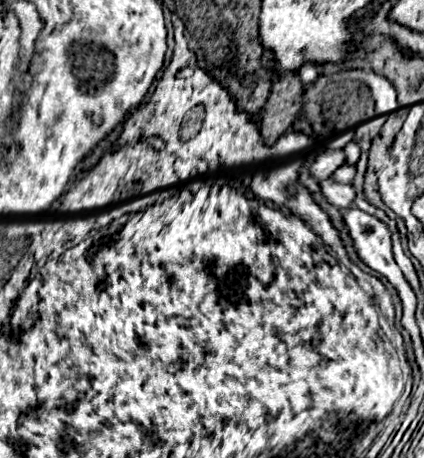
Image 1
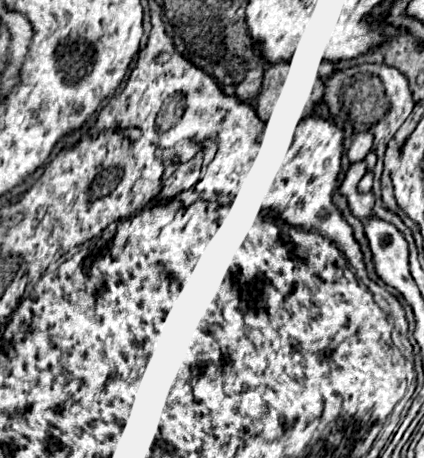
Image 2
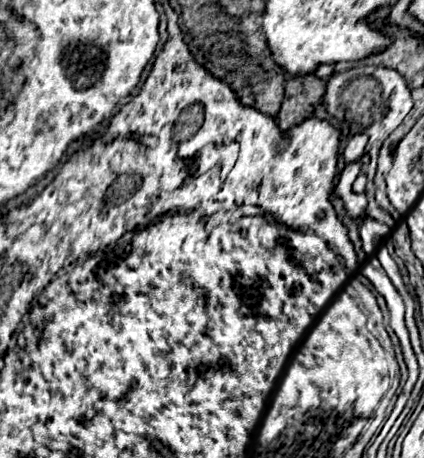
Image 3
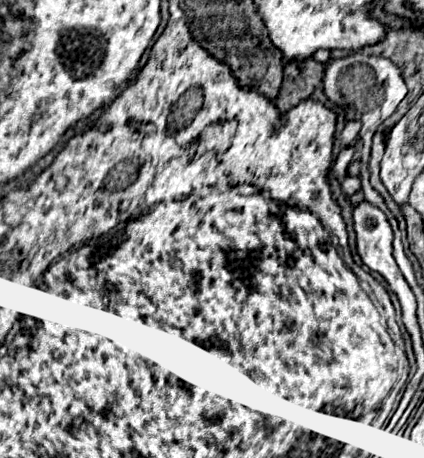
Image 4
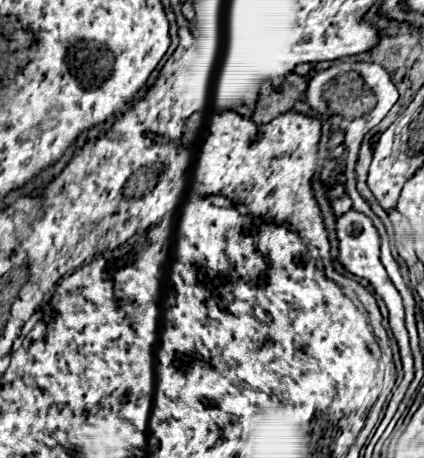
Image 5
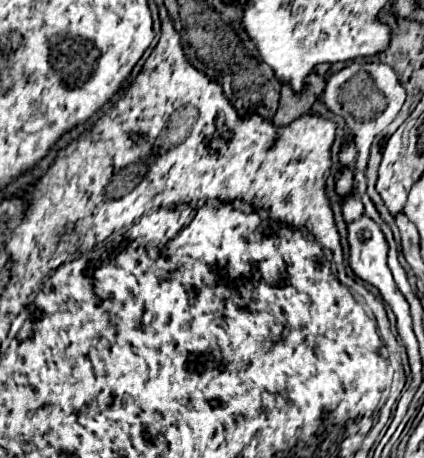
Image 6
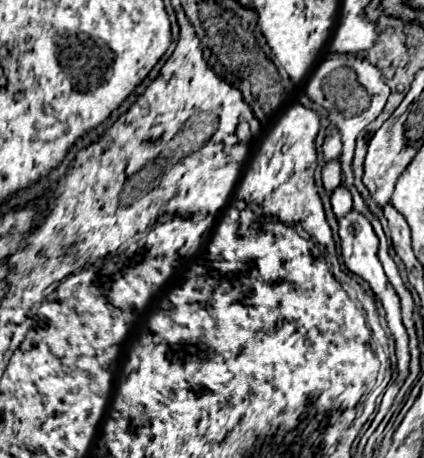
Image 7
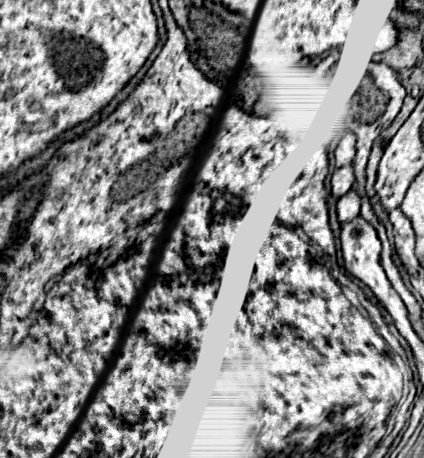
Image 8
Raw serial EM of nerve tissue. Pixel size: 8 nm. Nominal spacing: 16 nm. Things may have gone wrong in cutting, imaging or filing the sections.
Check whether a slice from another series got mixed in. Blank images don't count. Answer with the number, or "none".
none

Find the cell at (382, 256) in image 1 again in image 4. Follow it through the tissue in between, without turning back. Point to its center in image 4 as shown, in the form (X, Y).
(373, 232)

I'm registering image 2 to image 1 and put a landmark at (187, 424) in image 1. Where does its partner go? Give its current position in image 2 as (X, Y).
(198, 433)

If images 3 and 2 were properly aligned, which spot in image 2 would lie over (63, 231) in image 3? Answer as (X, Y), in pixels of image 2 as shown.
(52, 225)

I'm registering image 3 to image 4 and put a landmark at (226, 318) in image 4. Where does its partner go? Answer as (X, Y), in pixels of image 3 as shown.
(234, 342)

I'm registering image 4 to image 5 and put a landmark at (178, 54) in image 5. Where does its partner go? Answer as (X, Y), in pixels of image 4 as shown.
(167, 31)

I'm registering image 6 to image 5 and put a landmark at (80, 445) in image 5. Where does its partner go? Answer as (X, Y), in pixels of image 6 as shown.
(70, 445)

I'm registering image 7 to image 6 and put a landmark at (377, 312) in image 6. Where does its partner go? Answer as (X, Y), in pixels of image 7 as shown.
(368, 305)

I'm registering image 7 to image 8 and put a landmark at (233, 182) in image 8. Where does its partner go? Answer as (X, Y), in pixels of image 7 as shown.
(256, 192)

